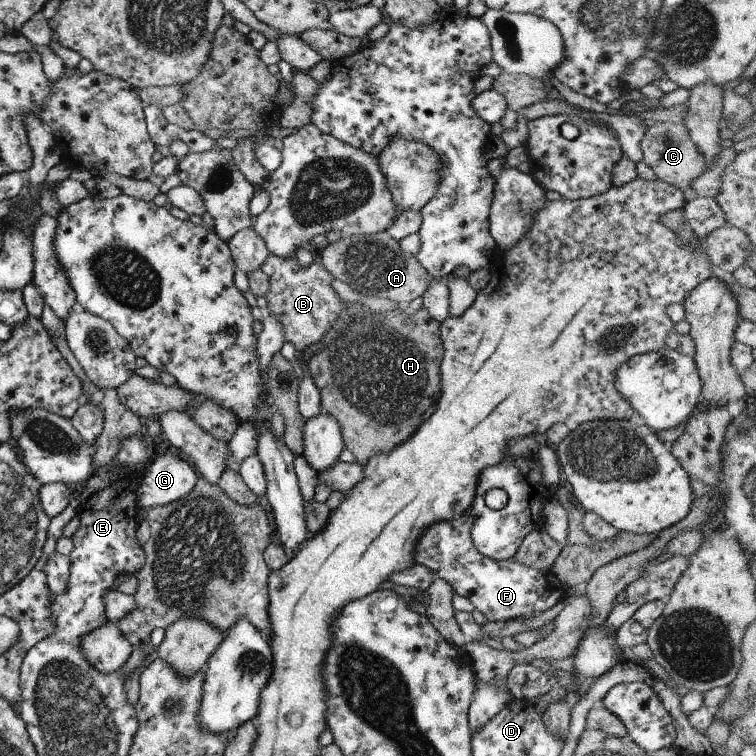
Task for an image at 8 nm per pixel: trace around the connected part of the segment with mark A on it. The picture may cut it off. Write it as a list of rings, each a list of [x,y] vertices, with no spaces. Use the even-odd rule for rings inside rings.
[[[386,231],[341,237],[334,244],[327,244],[322,252],[316,253],[316,257],[333,279],[347,284],[359,295],[389,299],[401,305],[421,298],[433,280],[416,258],[404,253],[398,242],[388,236]]]

